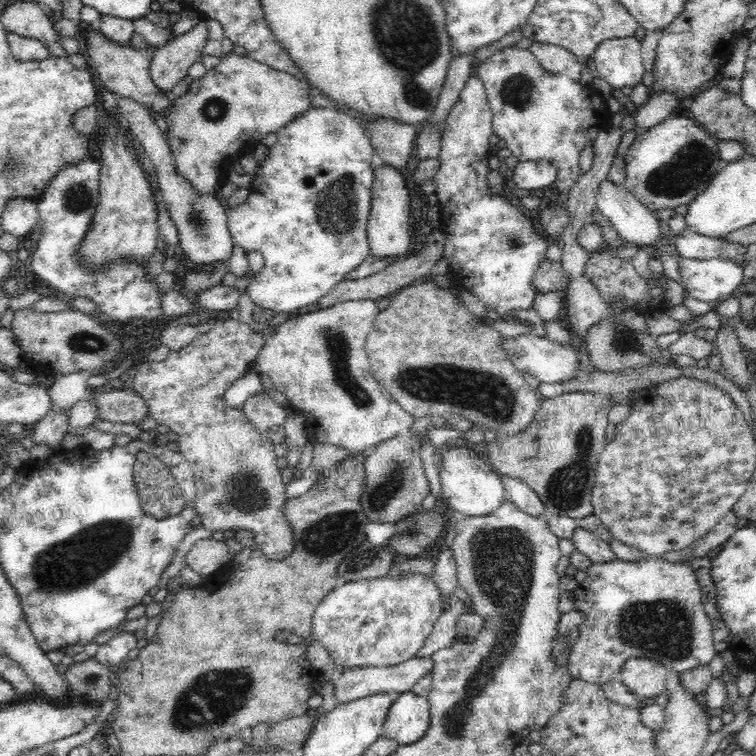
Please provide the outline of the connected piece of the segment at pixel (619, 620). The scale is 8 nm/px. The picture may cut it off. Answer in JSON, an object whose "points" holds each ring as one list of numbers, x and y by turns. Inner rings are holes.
{"points":[[645,557,636,562,624,562,610,561,603,563,592,563,585,569,586,578,583,582,578,583,578,586,573,589,574,593,574,609,584,613,584,622,578,625,580,629,580,635,575,640,573,647,567,660,568,672,573,679,582,679,590,684,599,685,614,678,619,678,622,670,622,665,632,657,636,658,648,658,663,664,668,671,680,672,686,670,692,670,696,666,706,666,710,664,710,660,714,658,717,653,713,643,713,630,712,620,706,615,706,609,704,609,703,597,700,590,699,582,696,580,696,575,692,572,691,566,684,564,683,562,668,562,663,558]]}

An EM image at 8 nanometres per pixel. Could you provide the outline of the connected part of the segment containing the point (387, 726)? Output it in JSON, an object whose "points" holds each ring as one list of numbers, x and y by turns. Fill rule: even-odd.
{"points":[[411,690,400,693,388,709,382,728,382,736,398,741,399,745,411,745,418,742,426,734,430,724,429,702,427,697,418,696]]}

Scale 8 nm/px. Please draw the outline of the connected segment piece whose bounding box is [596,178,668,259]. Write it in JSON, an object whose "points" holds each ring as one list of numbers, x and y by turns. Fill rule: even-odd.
{"points":[[604,178,596,192,596,208,600,209,600,214,614,225,626,244,636,245,639,248,653,246,652,256,660,259,660,252,664,252,664,246,668,244,668,237,660,231,660,222,654,212,648,210,648,207,644,206,624,185,614,184]]}

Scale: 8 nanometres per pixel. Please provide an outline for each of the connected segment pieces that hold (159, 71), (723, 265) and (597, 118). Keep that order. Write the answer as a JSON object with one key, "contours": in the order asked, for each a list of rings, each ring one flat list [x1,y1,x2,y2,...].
{"contours":[[[202,18,201,22,190,32,183,36,173,36,166,46,160,46,159,50,153,52,150,66,150,78,152,82,156,83,156,86,161,92,171,94,171,90,176,86,176,83,187,76,188,69,192,64,200,60,202,47,206,40,210,40,209,32,206,27,205,19]],[[679,258,682,285,689,296,704,302,722,300,738,291,743,268,730,258]],[[516,45,502,48,482,62,473,74,484,83,489,107,492,113,493,134,506,142,506,148,518,162,528,160,549,160,557,170,556,180,550,186,550,194,564,196,570,192,574,182,581,176,580,152,597,141,600,132,610,127,612,113,609,112,606,98,592,86,582,86,565,75,563,77,547,73,530,50,521,50]]]}

